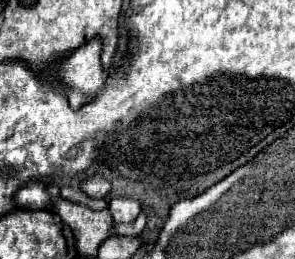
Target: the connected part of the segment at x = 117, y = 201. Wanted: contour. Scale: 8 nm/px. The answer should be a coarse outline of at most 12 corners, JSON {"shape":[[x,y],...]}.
{"shape":[[114,198],[110,208],[114,222],[134,222],[140,204],[130,198]]}

